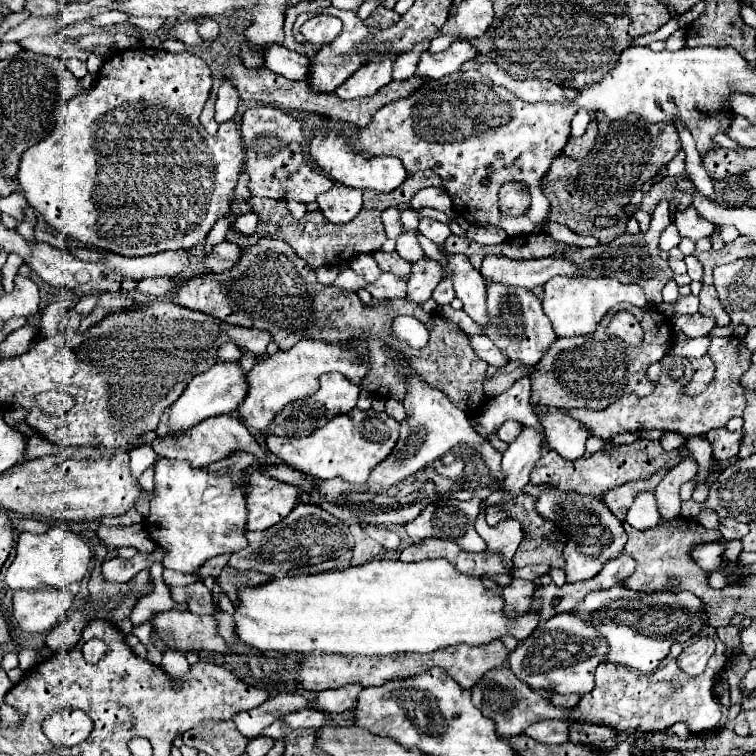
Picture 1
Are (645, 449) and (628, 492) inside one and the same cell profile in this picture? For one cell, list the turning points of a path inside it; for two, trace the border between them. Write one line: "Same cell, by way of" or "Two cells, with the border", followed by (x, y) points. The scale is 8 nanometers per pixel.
Two cells, with the border (602, 498), (606, 492), (614, 488), (619, 488), (621, 485), (636, 480), (647, 480), (656, 472), (665, 469)

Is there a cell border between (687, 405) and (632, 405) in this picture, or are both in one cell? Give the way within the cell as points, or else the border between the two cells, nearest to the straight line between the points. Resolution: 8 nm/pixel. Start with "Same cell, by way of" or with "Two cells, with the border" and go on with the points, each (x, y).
Same cell, by way of (659, 407)

